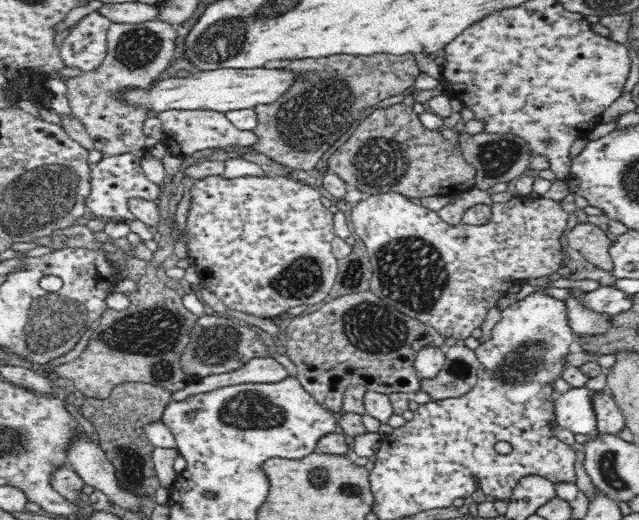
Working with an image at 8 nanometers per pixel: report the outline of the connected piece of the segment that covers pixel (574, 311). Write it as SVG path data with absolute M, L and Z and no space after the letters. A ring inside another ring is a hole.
M567 299L567 316L568 323L571 325L572 332L578 336L593 336L593 334L603 334L607 332L608 318L609 314L597 314L596 312L591 312L587 310L582 304L580 304L581 299Z

